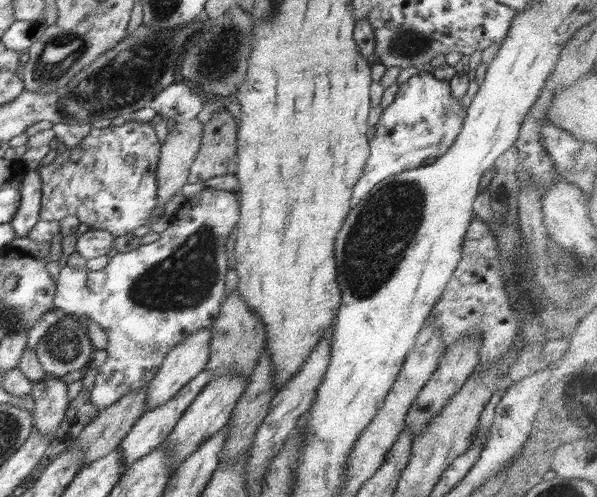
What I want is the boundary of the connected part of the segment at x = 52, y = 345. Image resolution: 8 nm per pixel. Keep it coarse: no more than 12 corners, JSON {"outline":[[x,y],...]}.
{"outline":[[68,315],[36,345],[55,377],[84,367],[95,350],[86,325]]}

